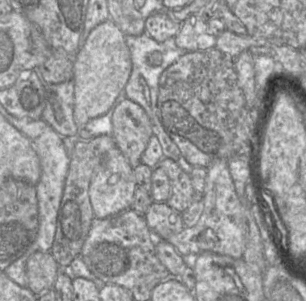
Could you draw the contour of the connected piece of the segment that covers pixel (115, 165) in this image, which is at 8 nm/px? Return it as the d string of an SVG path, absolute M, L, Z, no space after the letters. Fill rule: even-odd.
M117 147L91 179L89 198L95 217L107 218L131 208L136 187L134 170Z

